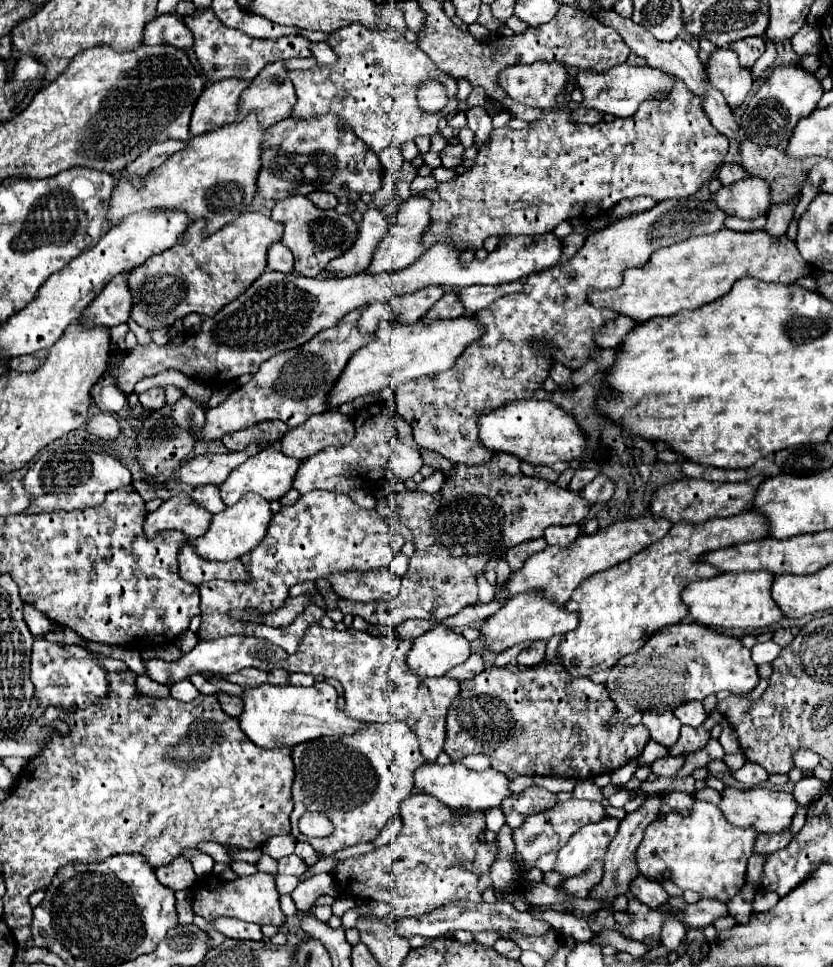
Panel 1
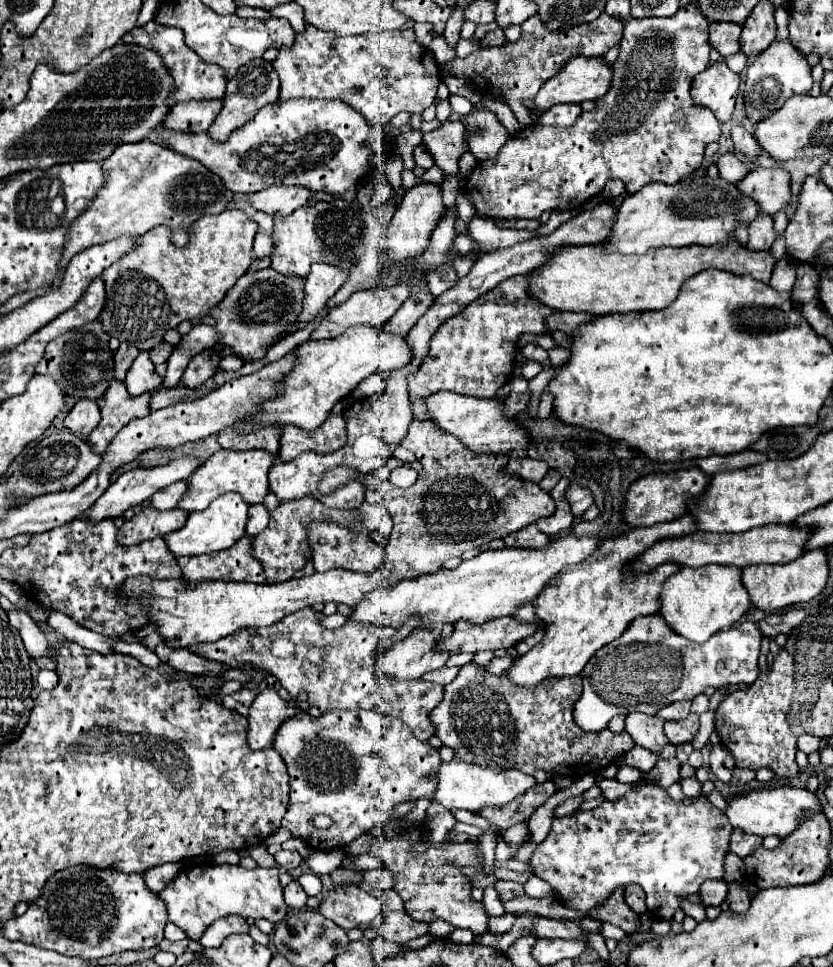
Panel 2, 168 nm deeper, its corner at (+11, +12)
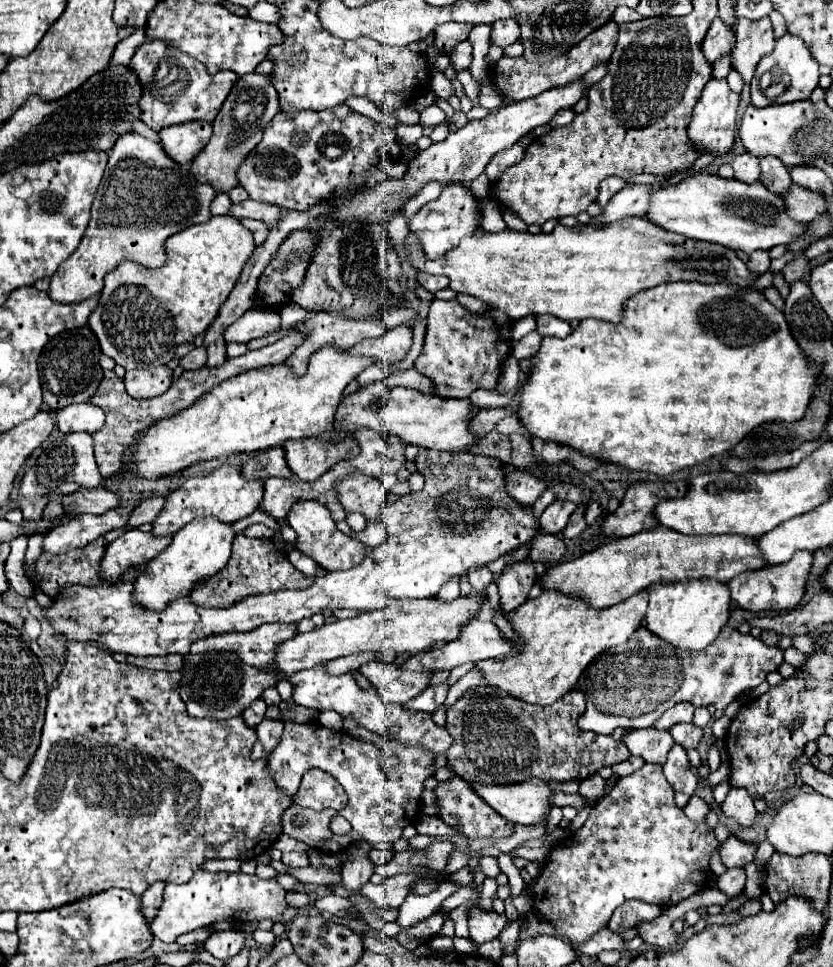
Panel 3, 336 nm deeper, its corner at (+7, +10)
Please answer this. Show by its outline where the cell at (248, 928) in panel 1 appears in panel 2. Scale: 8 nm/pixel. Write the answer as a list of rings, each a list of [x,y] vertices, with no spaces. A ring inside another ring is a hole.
[[[241,916],[219,918],[217,922],[213,922],[213,926],[209,926],[209,930],[205,930],[205,934],[199,938],[199,944],[203,944],[205,948],[219,948],[221,942],[235,932],[249,932],[249,924],[245,918]]]

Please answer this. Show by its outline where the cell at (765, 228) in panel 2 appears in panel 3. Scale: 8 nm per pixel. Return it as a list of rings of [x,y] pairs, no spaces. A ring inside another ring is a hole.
[[[753,252],[749,256],[749,262],[747,262],[747,268],[753,272],[753,274],[765,274],[769,270],[769,252]]]

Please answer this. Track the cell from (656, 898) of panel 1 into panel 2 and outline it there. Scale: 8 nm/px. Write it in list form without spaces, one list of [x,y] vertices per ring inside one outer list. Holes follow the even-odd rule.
[[[625,886],[625,902],[635,914],[645,914],[645,892],[639,890],[639,886]]]

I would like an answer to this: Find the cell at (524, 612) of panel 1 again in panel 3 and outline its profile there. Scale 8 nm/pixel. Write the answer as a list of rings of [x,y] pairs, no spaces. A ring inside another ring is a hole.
[[[473,618],[473,620],[469,620],[469,624],[465,624],[465,628],[461,628],[457,640],[453,640],[449,644],[443,644],[443,646],[437,646],[437,648],[431,648],[431,650],[425,650],[421,654],[411,654],[409,660],[405,660],[401,664],[401,668],[409,670],[409,672],[453,670],[453,668],[457,668],[461,664],[467,664],[467,662],[477,662],[477,660],[487,660],[487,658],[501,658],[509,652],[511,652],[511,646],[501,638],[501,632],[493,622]]]

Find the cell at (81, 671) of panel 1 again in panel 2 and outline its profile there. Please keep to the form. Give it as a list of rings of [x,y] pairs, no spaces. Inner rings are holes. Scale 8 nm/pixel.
[[[15,610],[15,612],[7,612],[7,616],[9,616],[11,626],[19,630],[31,658],[37,660],[37,658],[49,656],[49,642],[45,634],[37,628],[37,624],[29,618],[29,614],[25,614],[23,610]]]

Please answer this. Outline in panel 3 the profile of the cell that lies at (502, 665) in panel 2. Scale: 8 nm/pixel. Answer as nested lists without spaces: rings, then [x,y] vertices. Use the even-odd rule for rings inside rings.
[[[469,670],[455,686],[449,688],[449,694],[447,694],[447,700],[445,700],[445,710],[449,710],[457,698],[461,698],[469,688],[475,688],[475,686],[483,686],[485,680],[483,680],[483,674],[479,670]]]

